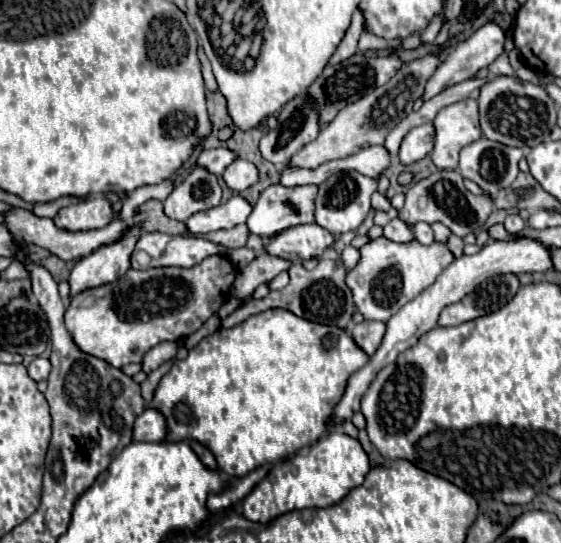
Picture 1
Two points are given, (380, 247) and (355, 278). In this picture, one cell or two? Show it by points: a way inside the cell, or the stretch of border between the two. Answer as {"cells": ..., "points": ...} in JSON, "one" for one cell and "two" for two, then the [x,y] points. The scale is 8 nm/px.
{"cells":"one","points":[[374,268]]}

